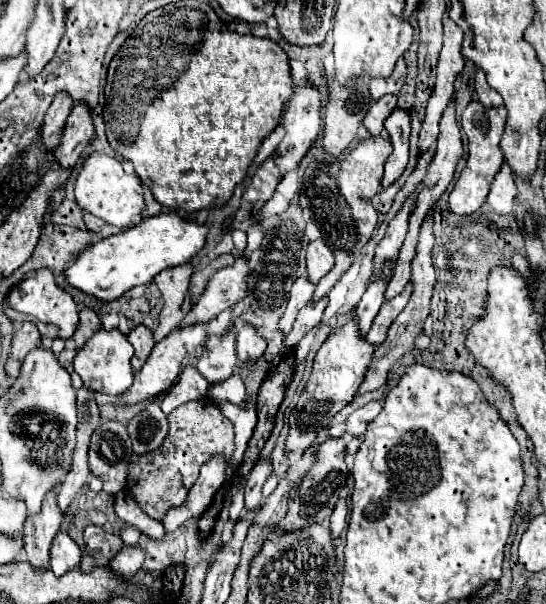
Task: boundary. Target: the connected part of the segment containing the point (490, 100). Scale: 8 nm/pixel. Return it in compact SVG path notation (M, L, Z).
M482 69L476 71L476 83L474 83L474 87L476 87L476 97L478 97L478 101L482 101L486 109L490 109L490 107L500 107L500 105L502 105L502 97L486 83L486 75L484 75Z

